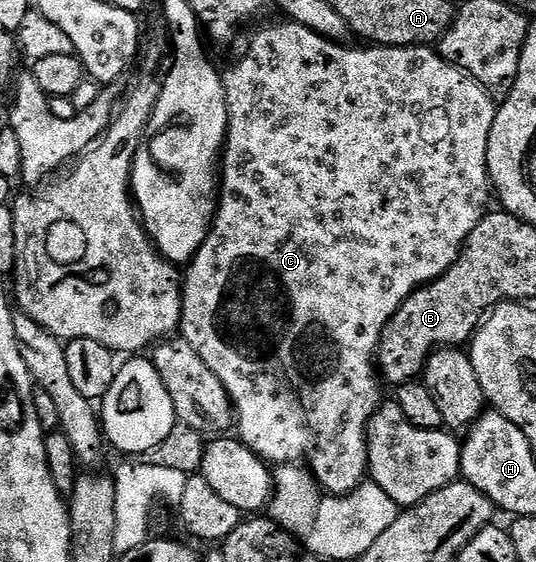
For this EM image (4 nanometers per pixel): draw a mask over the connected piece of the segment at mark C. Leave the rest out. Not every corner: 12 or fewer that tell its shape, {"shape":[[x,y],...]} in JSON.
{"shape":[[300,23],[223,72],[179,334],[241,443],[368,475],[382,329],[497,100]]}

